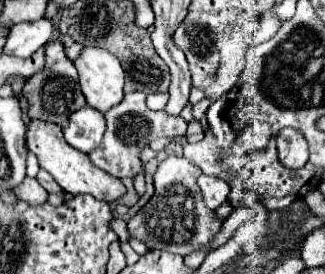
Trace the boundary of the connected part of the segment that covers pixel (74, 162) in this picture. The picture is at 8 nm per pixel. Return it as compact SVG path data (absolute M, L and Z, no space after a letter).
M28 120L28 150L32 154L36 154L40 168L50 172L54 176L54 180L70 194L92 194L98 200L116 202L126 192L124 184L118 178L114 178L112 174L92 166L88 154L78 152L76 148L72 148L64 140L64 132L62 132L62 128L58 124L40 122L40 120Z

